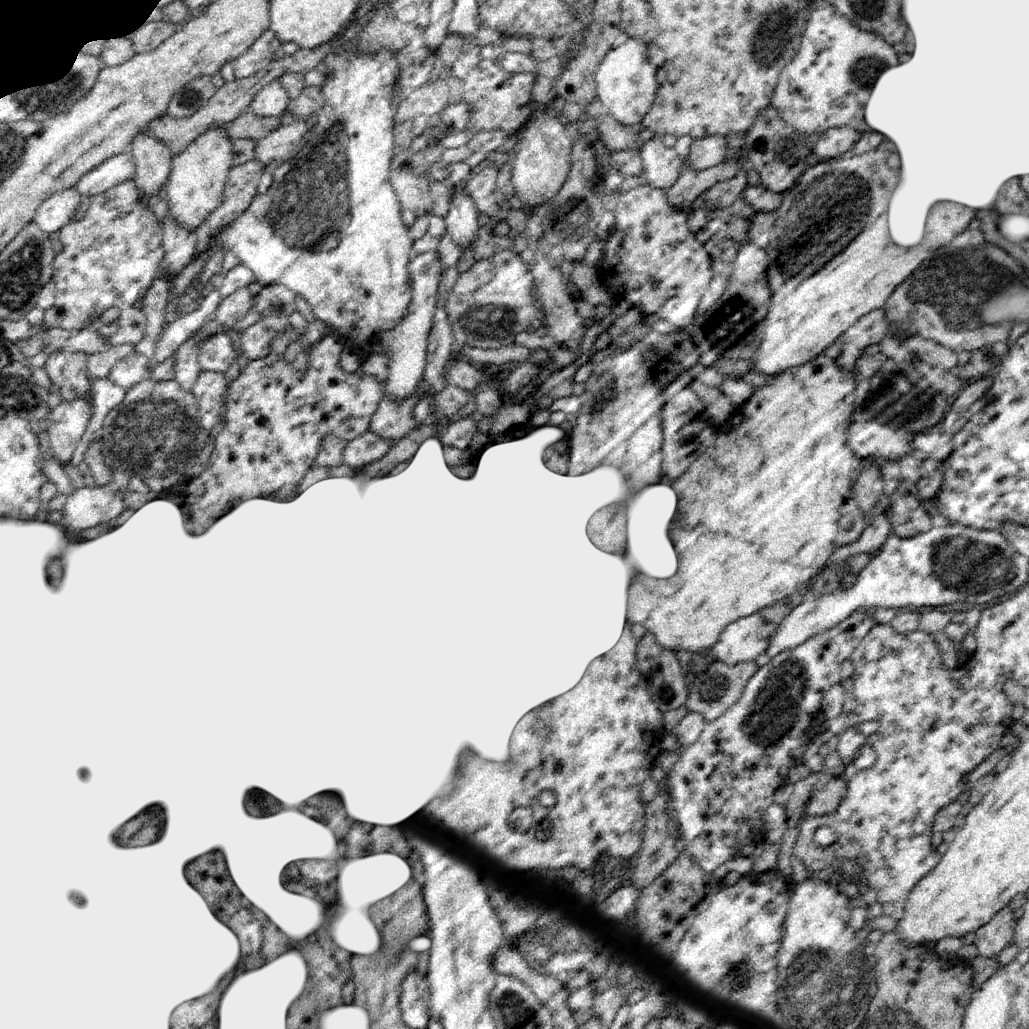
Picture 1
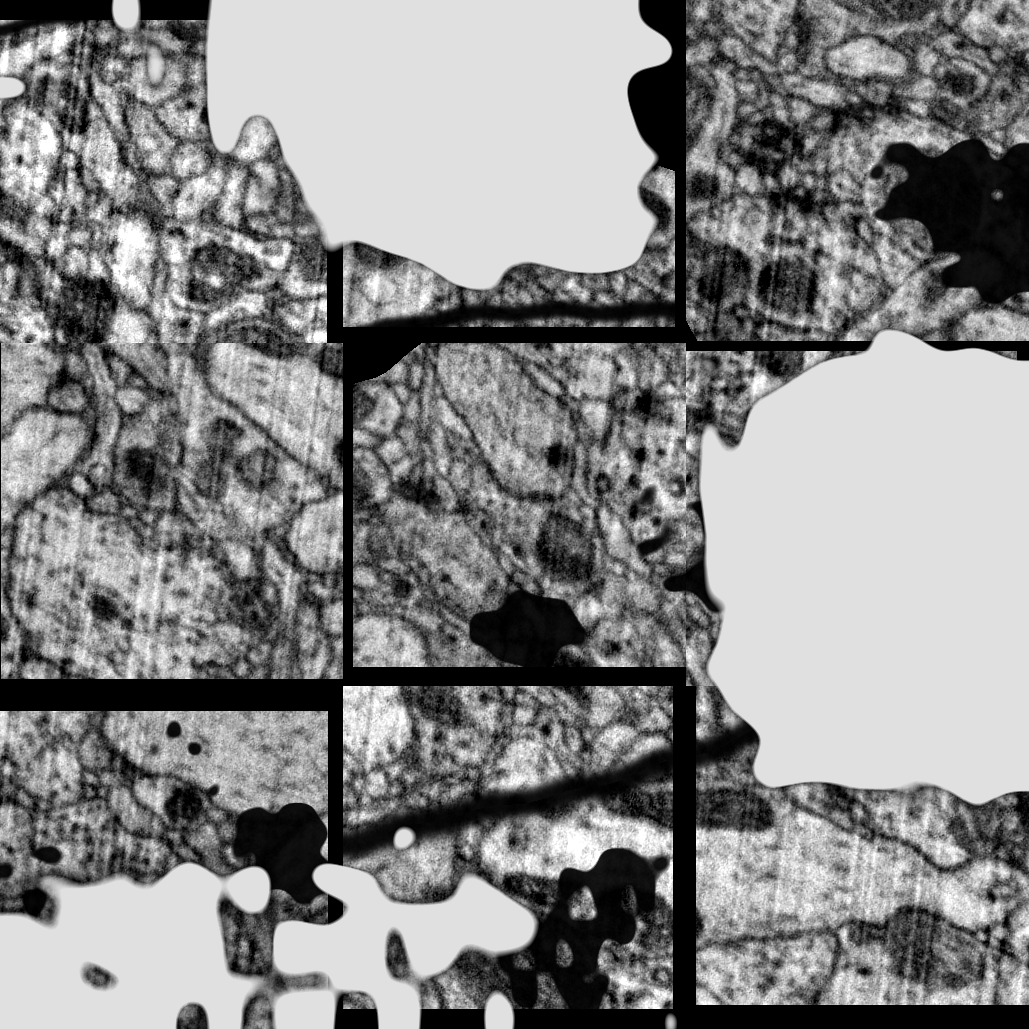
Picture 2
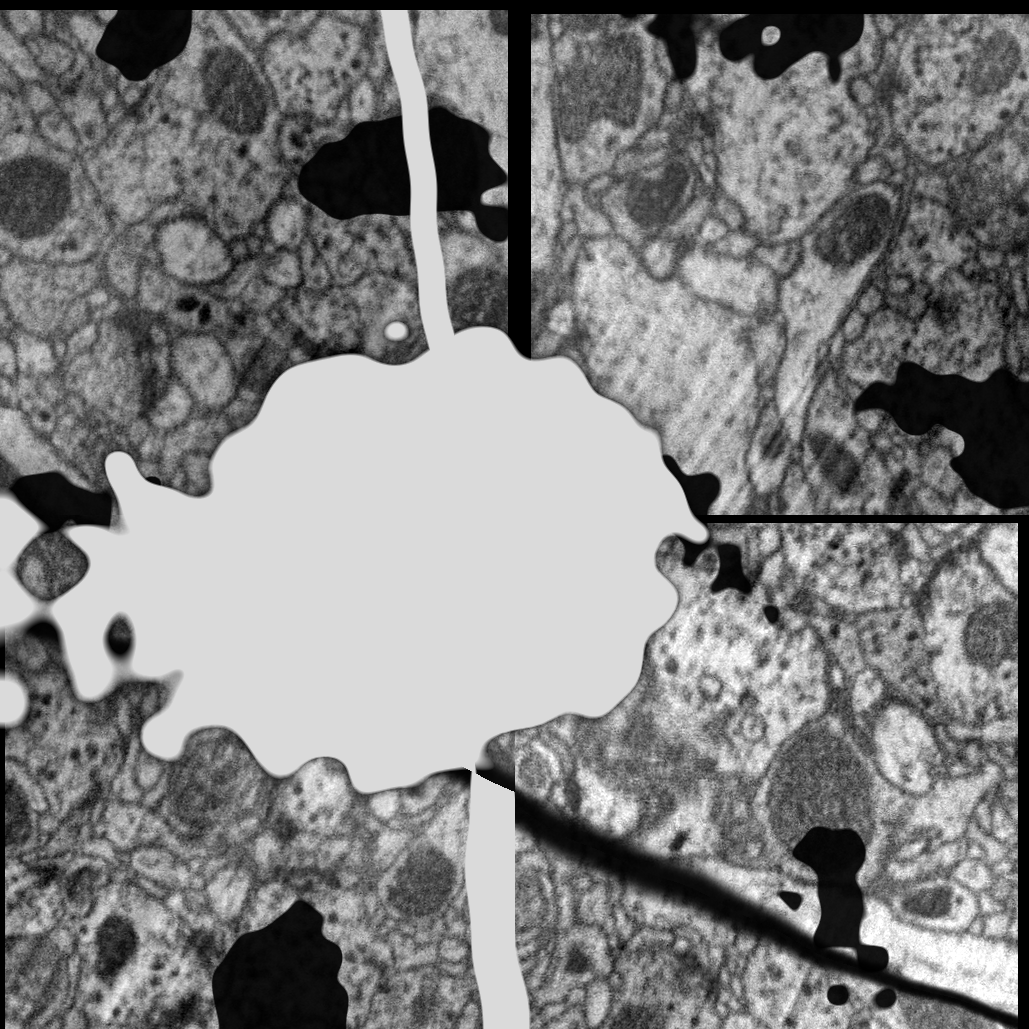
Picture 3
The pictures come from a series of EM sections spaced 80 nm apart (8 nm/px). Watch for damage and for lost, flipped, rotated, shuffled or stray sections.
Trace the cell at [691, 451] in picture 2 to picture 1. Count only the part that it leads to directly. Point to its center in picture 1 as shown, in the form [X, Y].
[86, 507]

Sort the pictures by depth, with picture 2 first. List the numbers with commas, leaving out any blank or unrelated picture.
2, 3, 1

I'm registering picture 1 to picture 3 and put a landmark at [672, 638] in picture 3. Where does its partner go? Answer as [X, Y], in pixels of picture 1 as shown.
[578, 707]

